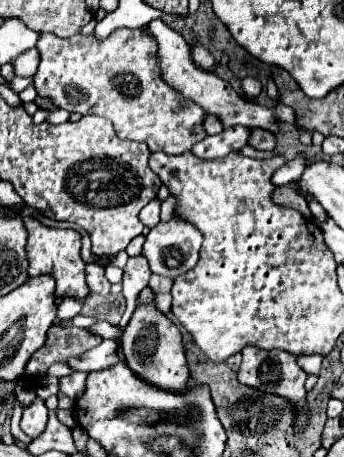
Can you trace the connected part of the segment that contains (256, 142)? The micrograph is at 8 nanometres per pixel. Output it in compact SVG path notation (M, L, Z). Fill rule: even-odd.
M251 129L249 145L259 151L273 151L275 149L275 135L267 133L263 129Z

